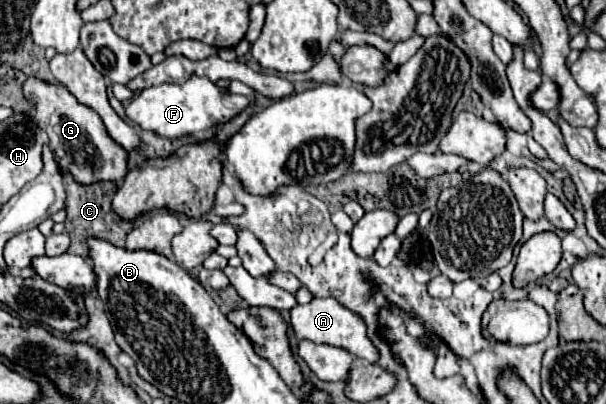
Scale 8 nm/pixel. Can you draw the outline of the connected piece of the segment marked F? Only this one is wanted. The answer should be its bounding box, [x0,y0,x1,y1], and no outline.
[125,76,249,138]

